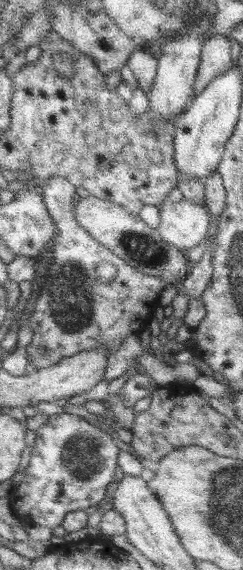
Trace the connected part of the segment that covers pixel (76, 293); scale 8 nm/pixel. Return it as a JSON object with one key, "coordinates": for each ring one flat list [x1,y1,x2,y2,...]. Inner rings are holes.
{"coordinates":[[54,176,49,184,44,187,44,201,47,203,59,232,55,240,53,250,53,264,49,270,49,278,43,286,37,306,30,318,30,324,34,336,33,343,27,347,32,362,32,370,39,370,55,366,63,358,78,355,81,352,89,352,93,348,107,348,108,355,121,350,125,340,129,336,140,337,145,328,154,318,155,308,159,306,160,295,167,285,155,276,148,276,139,272,133,265,107,248,100,240,97,240,80,222,75,214,75,203,78,199,77,187,63,176],[102,262,113,264,117,268,117,276,107,284,103,284,97,276,97,266],[41,346,47,347,49,353,43,354]]}

